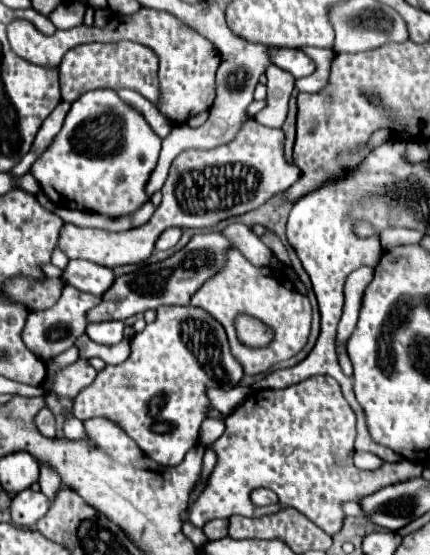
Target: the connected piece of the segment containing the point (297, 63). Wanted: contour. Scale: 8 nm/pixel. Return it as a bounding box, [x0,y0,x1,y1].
[268,46,314,78]

